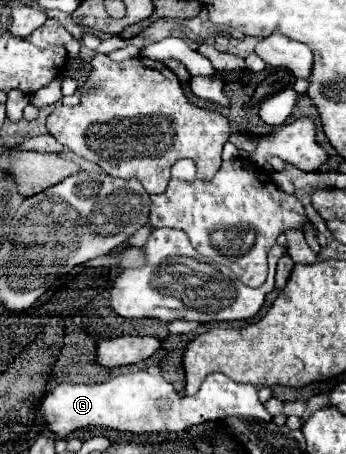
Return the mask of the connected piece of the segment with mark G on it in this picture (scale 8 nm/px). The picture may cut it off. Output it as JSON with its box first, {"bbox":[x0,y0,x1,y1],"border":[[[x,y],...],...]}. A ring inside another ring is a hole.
{"bbox":[39,372,271,438],"border":[[[131,372],[131,374],[119,374],[115,378],[109,378],[101,384],[57,384],[41,402],[39,406],[41,416],[47,422],[47,428],[57,434],[57,438],[67,438],[73,430],[85,428],[85,426],[107,426],[113,430],[123,432],[179,432],[185,428],[191,428],[195,424],[203,424],[207,420],[223,420],[229,416],[237,418],[259,418],[259,420],[271,420],[271,414],[265,410],[265,406],[259,400],[259,388],[253,384],[237,384],[231,382],[223,374],[211,374],[201,384],[199,392],[193,396],[183,396],[175,390],[171,382],[167,382],[163,376],[153,376],[149,372]]]}

